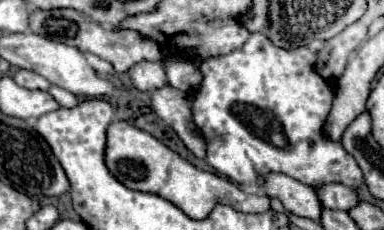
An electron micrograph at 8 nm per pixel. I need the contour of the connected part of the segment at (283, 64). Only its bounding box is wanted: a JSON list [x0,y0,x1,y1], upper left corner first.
[192,34,364,188]

